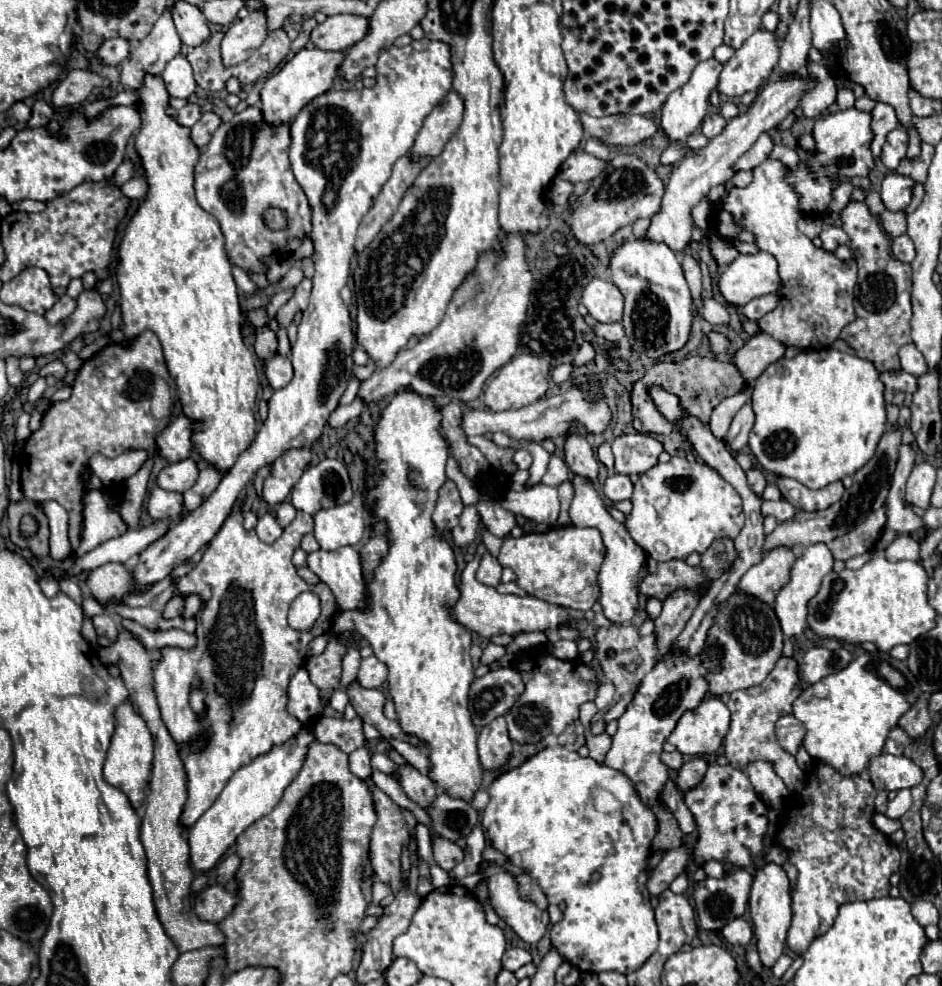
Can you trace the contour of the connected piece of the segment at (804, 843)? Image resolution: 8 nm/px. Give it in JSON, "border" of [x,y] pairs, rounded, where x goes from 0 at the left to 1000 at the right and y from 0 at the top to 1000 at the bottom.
{"border":[[[866,775],[860,783],[858,797],[849,803],[849,813],[845,817],[837,817],[830,842],[826,844],[826,856],[832,860],[837,858],[837,874],[832,882],[837,890],[841,890],[841,939],[837,943],[834,957],[841,966],[854,968],[862,953],[868,947],[875,947],[887,933],[890,921],[898,915],[907,913],[924,913],[934,903],[938,909],[943,907],[945,886],[953,882],[955,864],[945,852],[928,840],[926,826],[928,826],[928,809],[930,801],[924,791],[915,791],[913,787],[894,787],[879,775]]]}

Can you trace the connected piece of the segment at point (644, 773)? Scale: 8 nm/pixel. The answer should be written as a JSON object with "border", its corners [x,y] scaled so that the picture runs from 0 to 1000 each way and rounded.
{"border":[[[762,653],[747,657],[743,663],[735,665],[735,669],[726,669],[726,665],[713,665],[713,661],[718,661],[718,655],[713,655],[701,667],[701,671],[696,671],[696,675],[682,688],[671,712],[667,714],[665,722],[656,728],[656,742],[650,748],[650,759],[641,771],[643,777],[662,783],[673,793],[684,815],[688,815],[694,822],[701,834],[701,844],[692,852],[692,862],[713,862],[724,854],[724,844],[720,840],[718,830],[699,815],[703,797],[711,789],[709,777],[701,771],[703,755],[718,738],[722,726],[728,720],[739,718],[747,710],[752,702],[752,690],[749,690],[752,677],[754,682],[764,682],[764,669],[766,669],[766,657]]]}

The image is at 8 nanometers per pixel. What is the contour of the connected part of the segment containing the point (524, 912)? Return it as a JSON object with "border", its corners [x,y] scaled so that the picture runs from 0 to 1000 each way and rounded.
{"border":[[[541,884],[522,886],[518,890],[518,905],[527,927],[533,929],[556,955],[570,956],[580,947],[580,939],[573,935],[575,925],[550,909],[550,899]]]}

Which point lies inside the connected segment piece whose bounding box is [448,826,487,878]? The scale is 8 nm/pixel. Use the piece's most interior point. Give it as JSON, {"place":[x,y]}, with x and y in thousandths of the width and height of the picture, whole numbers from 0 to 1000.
{"place":[505,854]}

